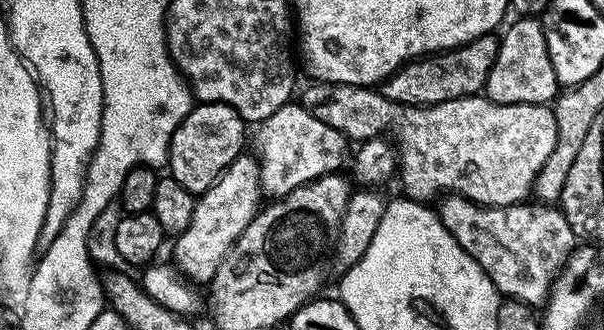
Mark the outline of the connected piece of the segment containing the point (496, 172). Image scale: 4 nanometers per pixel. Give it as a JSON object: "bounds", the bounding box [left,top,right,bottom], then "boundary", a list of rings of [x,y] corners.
{"bounds":[299,82,555,208],"boundary":[[[309,82],[302,92],[300,89],[299,103],[311,118],[327,122],[327,126],[339,130],[347,138],[352,137],[353,112],[377,112],[378,122],[393,131],[392,139],[399,153],[399,180],[401,176],[404,195],[410,200],[433,202],[442,194],[456,194],[490,208],[520,204],[530,199],[535,178],[539,170],[543,170],[543,162],[547,162],[551,150],[555,150],[555,114],[552,107],[543,104],[496,104],[488,96],[478,94],[442,104],[414,106],[391,102],[369,86],[335,82]]]}

